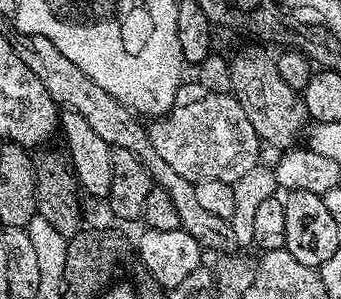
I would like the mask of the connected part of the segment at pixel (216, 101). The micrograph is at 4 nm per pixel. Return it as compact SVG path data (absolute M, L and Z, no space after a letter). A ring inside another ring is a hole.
M187 80L180 85L166 114L156 117L146 127L149 140L162 157L181 176L193 183L201 180L221 180L235 183L249 172L247 166L215 166L215 150L207 150L207 122L215 122L215 114L207 114L207 106L223 106L223 114L239 114L235 110L238 100L231 94L209 92L198 80Z

